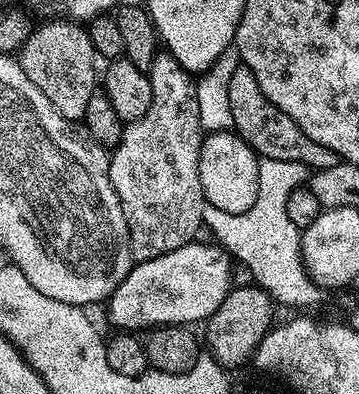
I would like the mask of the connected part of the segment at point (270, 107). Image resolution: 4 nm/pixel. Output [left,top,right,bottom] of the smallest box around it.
[228,65,340,171]

